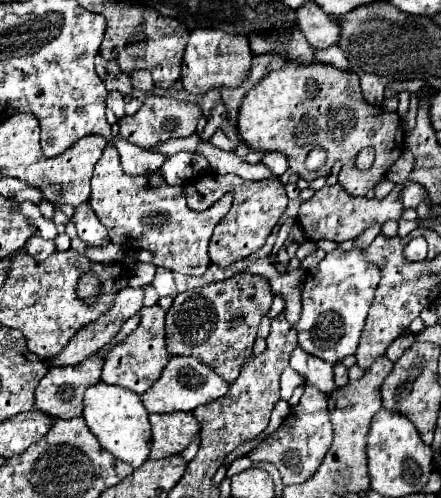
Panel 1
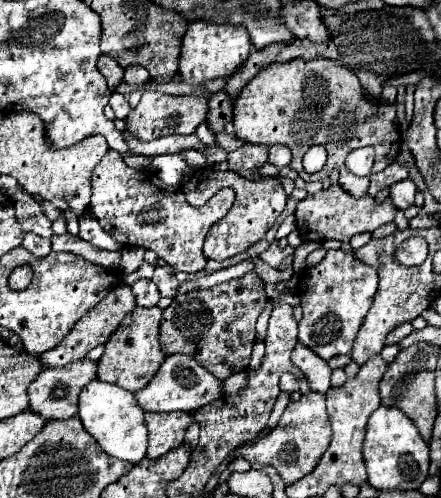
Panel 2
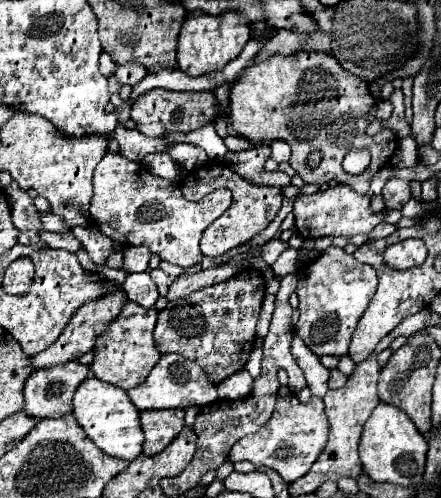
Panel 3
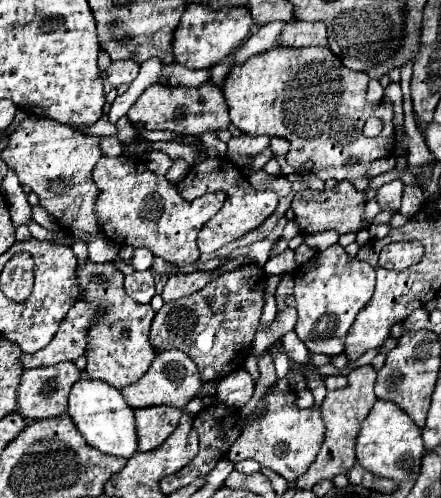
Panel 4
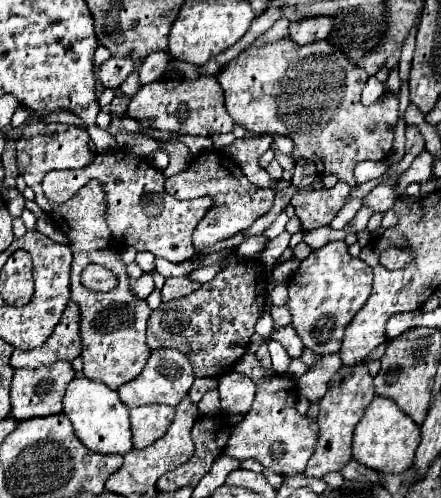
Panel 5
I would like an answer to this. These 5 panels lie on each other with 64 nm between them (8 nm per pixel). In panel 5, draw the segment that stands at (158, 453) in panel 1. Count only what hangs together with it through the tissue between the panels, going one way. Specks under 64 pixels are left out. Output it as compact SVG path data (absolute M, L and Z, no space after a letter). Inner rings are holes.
M164 404L130 408L134 448L146 448L152 442L156 442L160 436L164 436L168 424L172 422L172 416L174 416L174 408Z

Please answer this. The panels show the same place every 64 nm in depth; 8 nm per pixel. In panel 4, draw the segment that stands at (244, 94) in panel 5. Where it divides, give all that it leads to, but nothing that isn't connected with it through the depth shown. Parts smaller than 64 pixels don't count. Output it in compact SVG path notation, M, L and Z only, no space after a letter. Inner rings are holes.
M274 46L250 56L242 64L234 64L222 86L230 120L238 130L250 136L266 134L286 138L290 142L290 166L300 168L306 160L312 160L320 180L350 180L356 190L366 188L366 166L390 156L394 148L392 110L384 112L384 128L376 138L366 138L362 134L364 122L380 114L374 104L366 102L366 88L366 72L346 68L328 46ZM350 158L358 162L348 166L346 162Z

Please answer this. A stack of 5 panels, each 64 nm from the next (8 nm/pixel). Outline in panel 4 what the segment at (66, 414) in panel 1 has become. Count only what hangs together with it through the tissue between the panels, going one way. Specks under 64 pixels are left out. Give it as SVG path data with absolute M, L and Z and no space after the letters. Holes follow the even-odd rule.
M60 362L48 368L34 368L24 370L18 384L18 414L26 420L42 420L42 418L54 418L62 416L68 408L68 392L72 384L80 378L80 370L74 366L74 362Z

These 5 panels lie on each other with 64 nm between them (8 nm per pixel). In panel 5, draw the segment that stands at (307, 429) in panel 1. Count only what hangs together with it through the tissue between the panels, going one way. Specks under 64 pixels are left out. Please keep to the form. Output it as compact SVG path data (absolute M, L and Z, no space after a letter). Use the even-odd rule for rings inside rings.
M250 350L234 364L232 370L242 376L248 376L256 384L256 398L244 420L234 426L223 453L236 460L256 458L264 468L274 470L282 476L304 472L306 462L312 456L312 448L316 446L318 432L316 422L310 422L306 416L300 416L296 412L294 406L298 398L296 382L282 374L266 376L262 362Z

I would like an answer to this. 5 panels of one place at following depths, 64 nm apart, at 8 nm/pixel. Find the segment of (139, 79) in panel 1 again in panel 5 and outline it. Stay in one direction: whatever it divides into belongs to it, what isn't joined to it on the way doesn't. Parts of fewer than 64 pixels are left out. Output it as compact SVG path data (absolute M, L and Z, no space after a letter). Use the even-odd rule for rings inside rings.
M110 58L102 62L96 74L98 74L98 80L106 84L106 88L116 88L126 80L126 76L132 70L134 70L134 62L130 58Z

